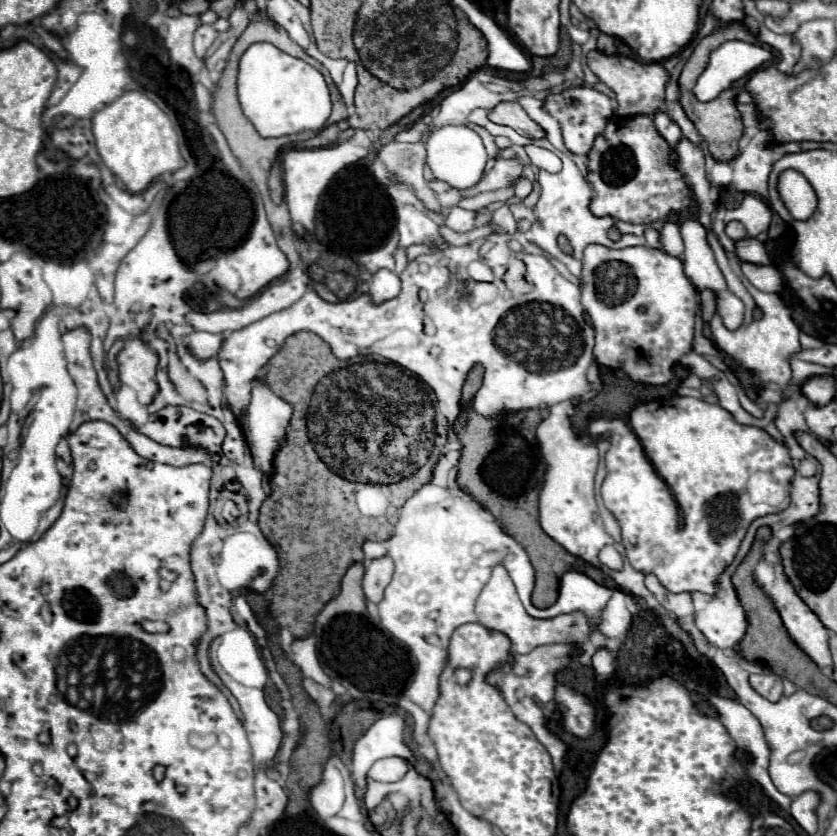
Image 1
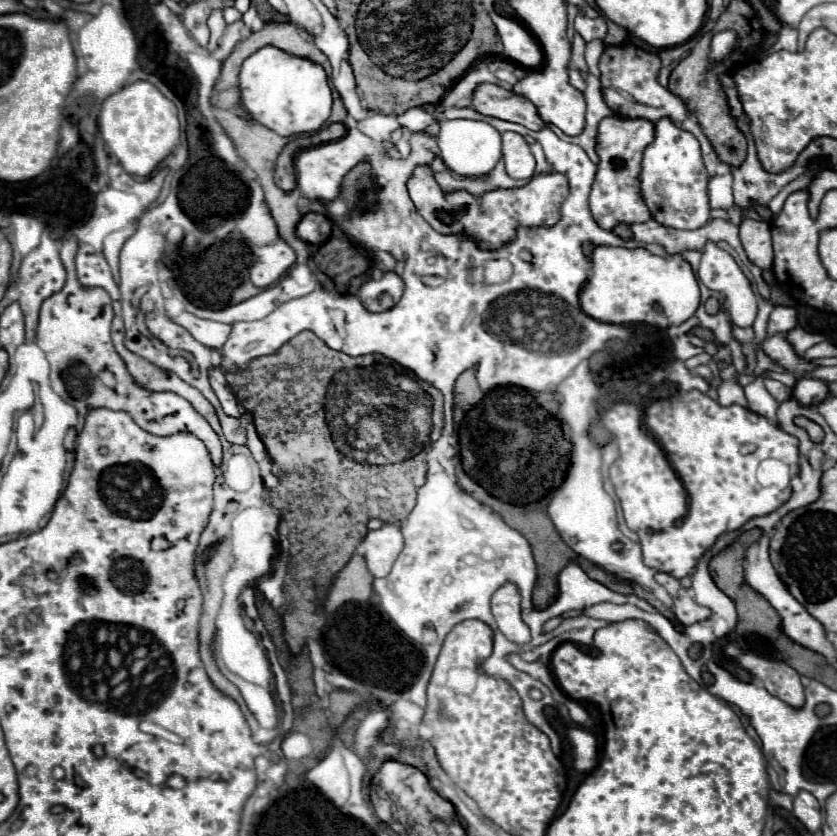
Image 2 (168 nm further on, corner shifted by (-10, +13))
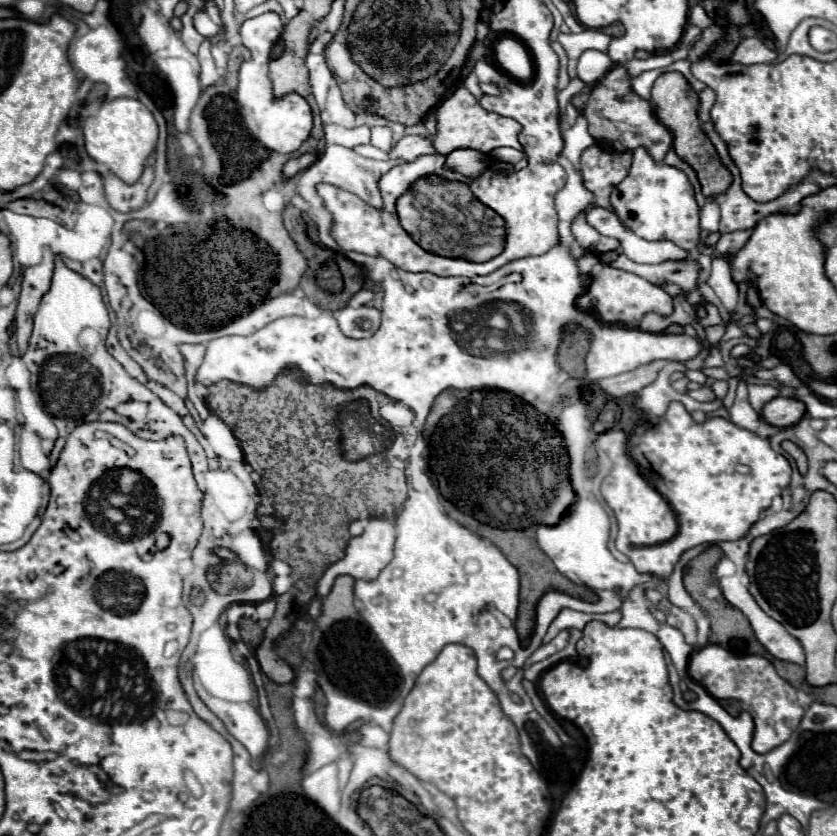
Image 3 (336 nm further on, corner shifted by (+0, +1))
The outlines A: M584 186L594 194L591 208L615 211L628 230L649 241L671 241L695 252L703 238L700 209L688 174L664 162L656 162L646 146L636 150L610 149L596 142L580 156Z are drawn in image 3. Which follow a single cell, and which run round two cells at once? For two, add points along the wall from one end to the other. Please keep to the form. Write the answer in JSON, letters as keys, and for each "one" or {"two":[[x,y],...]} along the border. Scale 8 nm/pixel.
{"A":{"two":[[633,151],[628,172],[611,191],[609,197],[610,204],[614,210]]}}

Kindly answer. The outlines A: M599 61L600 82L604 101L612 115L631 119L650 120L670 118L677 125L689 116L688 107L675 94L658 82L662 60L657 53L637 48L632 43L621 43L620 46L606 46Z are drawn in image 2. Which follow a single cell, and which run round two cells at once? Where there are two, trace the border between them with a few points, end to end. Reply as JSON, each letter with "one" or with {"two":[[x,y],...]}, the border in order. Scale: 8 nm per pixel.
{"A":"one"}

